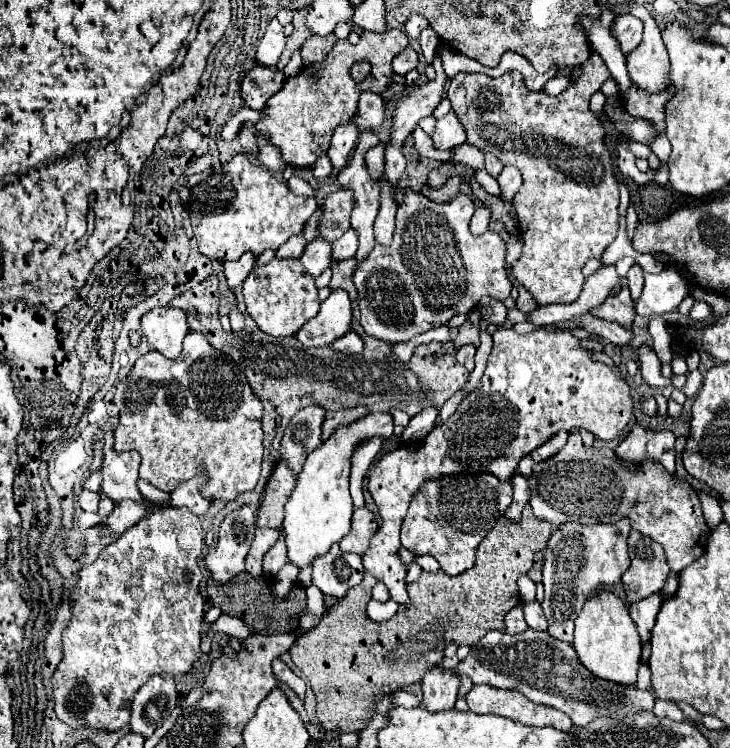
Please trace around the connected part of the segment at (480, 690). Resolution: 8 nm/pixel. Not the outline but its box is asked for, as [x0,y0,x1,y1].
[466,684,572,732]

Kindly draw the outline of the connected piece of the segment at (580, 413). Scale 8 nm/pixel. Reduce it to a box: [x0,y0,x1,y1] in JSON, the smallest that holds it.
[362,328,634,604]

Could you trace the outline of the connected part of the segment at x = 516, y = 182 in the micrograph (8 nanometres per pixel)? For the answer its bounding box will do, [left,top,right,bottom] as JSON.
[496,166,522,202]

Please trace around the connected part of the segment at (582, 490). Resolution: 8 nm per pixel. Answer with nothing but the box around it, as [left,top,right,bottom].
[528,430,710,574]

